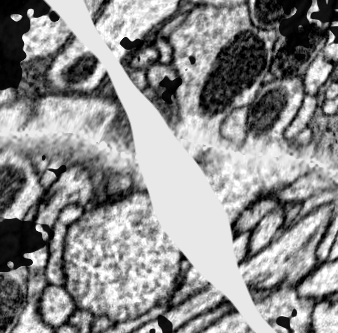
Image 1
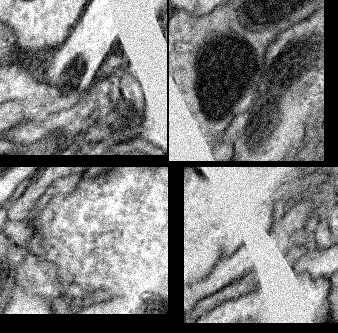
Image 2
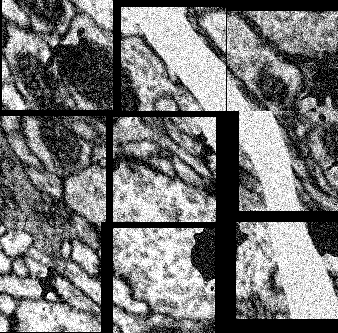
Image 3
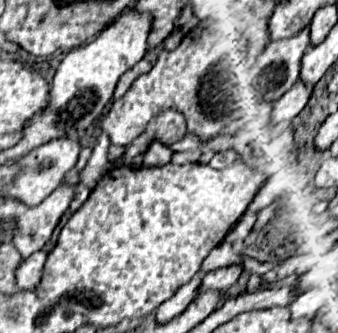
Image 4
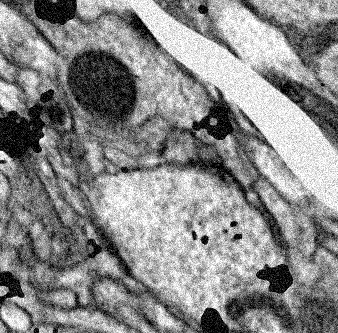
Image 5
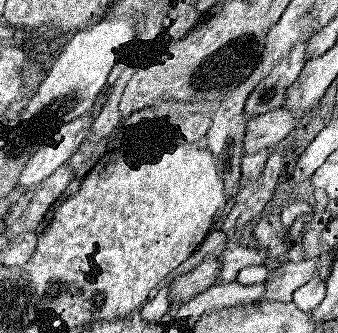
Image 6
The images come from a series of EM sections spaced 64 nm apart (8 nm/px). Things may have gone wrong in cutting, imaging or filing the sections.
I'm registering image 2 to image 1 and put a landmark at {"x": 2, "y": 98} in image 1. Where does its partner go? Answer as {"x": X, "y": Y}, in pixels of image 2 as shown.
{"x": 13, "y": 92}

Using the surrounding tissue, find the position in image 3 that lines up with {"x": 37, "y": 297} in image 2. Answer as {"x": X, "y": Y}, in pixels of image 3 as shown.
{"x": 280, "y": 305}

